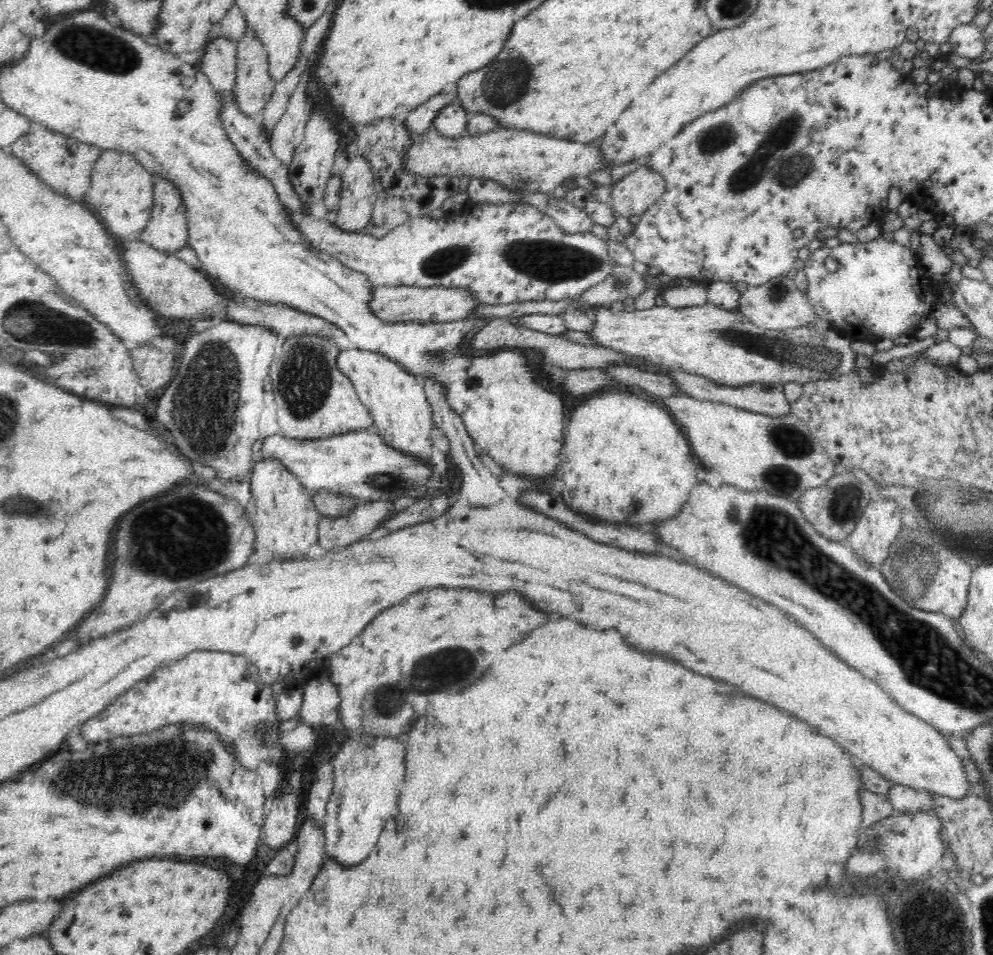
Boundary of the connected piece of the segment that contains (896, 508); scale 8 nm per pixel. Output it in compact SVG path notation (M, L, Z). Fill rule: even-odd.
M877 496L864 506L845 542L868 566L879 568L886 560L890 544L903 527L900 511L902 507L894 500Z

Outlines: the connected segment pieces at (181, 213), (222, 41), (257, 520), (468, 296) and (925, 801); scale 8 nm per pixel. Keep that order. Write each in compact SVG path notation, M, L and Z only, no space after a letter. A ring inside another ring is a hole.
M154 175L153 205L146 228L138 234L140 241L162 253L174 256L181 248L190 245L188 222L180 191L172 181Z
M220 35L204 45L205 54L197 66L219 94L234 100L237 42Z
M256 454L254 457L255 465L254 468L251 468L249 476L252 498L245 507L250 524L256 535L254 546L256 548L264 546L264 548L272 550L274 556L294 554L294 556L301 556L299 558L305 558L305 554L309 551L309 548L317 543L318 521L322 517L314 505L312 493L280 461L276 459L256 458Z
M379 286L372 290L368 307L382 322L454 322L466 320L480 303L472 293L464 289L444 289L442 286L417 288L416 286Z
M893 783L887 792L887 799L897 812L932 812L934 800L924 789Z

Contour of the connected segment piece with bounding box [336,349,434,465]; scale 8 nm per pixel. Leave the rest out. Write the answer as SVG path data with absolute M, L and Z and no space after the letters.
M344 349L337 354L336 367L348 377L360 402L369 410L374 430L386 444L430 465L433 410L427 401L420 378L407 372L384 353L364 349Z

